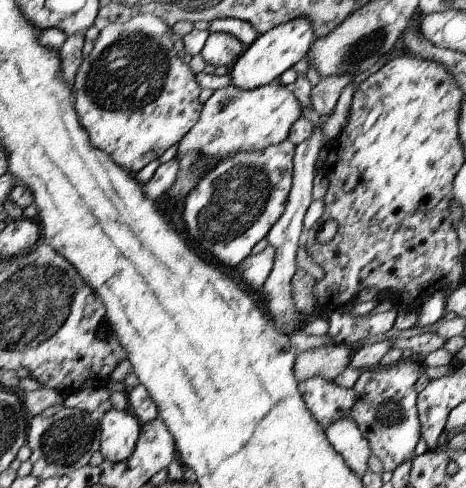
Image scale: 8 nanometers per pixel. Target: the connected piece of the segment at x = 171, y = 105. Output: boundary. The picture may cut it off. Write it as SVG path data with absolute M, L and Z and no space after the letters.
M141 13L140 15L134 16L134 18L128 20L126 23L108 24L93 43L93 48L89 56L83 58L75 75L74 88L76 88L76 110L78 110L80 124L88 130L90 140L92 140L92 144L94 144L96 148L100 148L100 150L104 150L104 152L110 154L116 164L122 166L132 174L138 173L150 162L161 157L168 148L174 146L174 144L178 144L178 142L180 143L182 138L188 135L190 130L196 125L203 108L203 104L201 104L199 100L201 87L196 81L194 72L192 72L189 64L183 62L182 54L174 50L175 43L172 42L171 38L173 33L172 27L162 18L156 17L151 13Z

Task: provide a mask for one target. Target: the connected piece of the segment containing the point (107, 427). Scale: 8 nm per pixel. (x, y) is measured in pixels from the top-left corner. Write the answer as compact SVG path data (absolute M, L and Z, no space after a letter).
M108 410L99 423L100 447L104 460L120 463L133 454L142 424L128 410Z

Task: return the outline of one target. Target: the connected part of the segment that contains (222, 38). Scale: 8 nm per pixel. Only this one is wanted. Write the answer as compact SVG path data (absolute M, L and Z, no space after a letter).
M211 33L201 54L206 64L230 69L244 51L238 38L227 33Z

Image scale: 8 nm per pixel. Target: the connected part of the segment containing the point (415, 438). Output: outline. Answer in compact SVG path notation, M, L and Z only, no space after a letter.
M413 358L390 367L376 366L372 370L363 370L352 388L355 402L349 413L350 418L369 443L371 454L382 462L384 471L393 472L399 465L412 460L416 444L421 438L417 412L418 390L414 386L423 370L424 366Z

